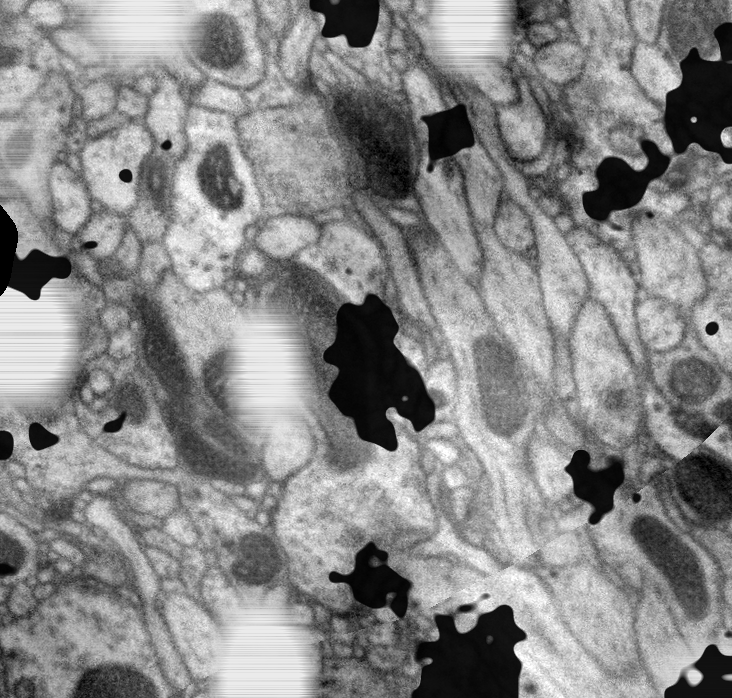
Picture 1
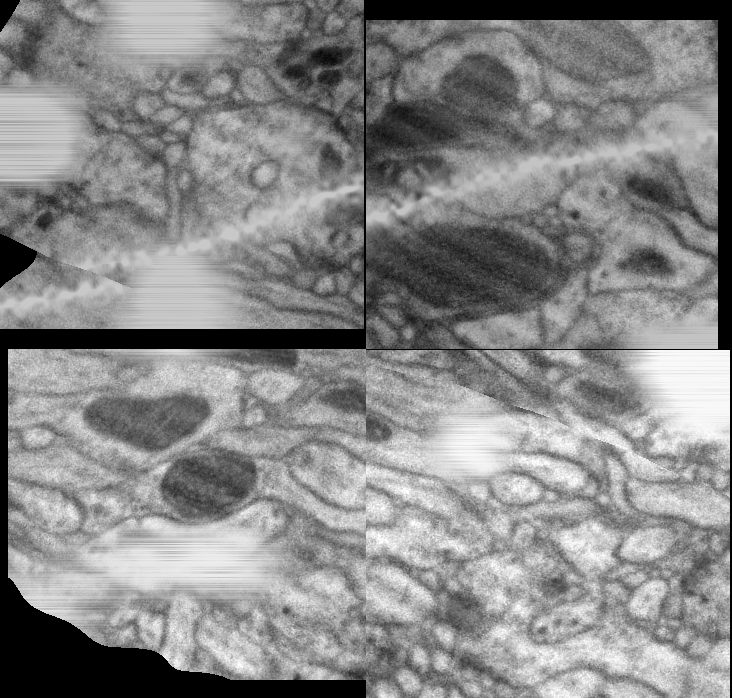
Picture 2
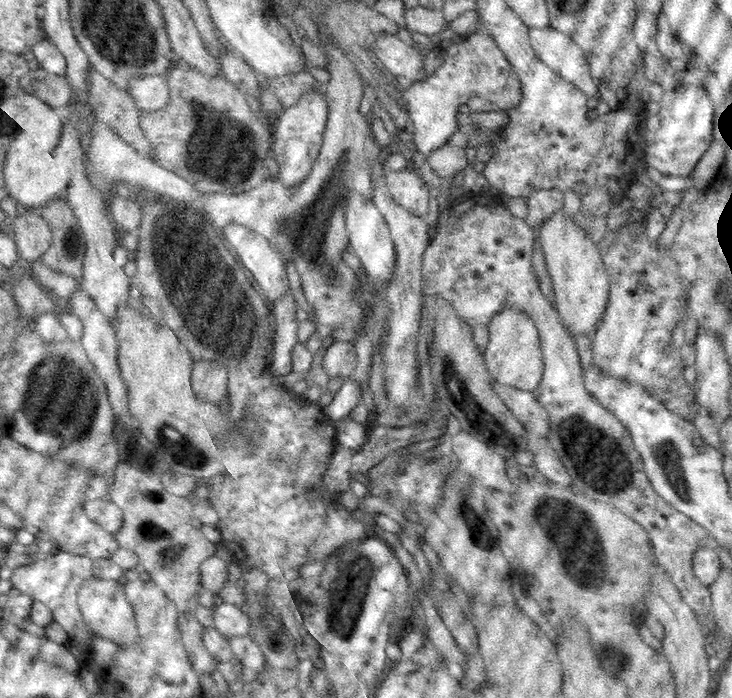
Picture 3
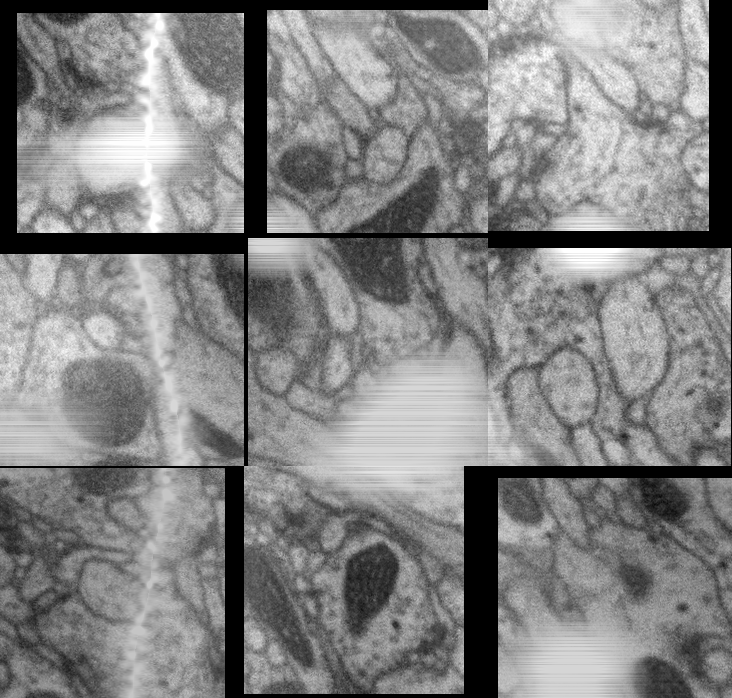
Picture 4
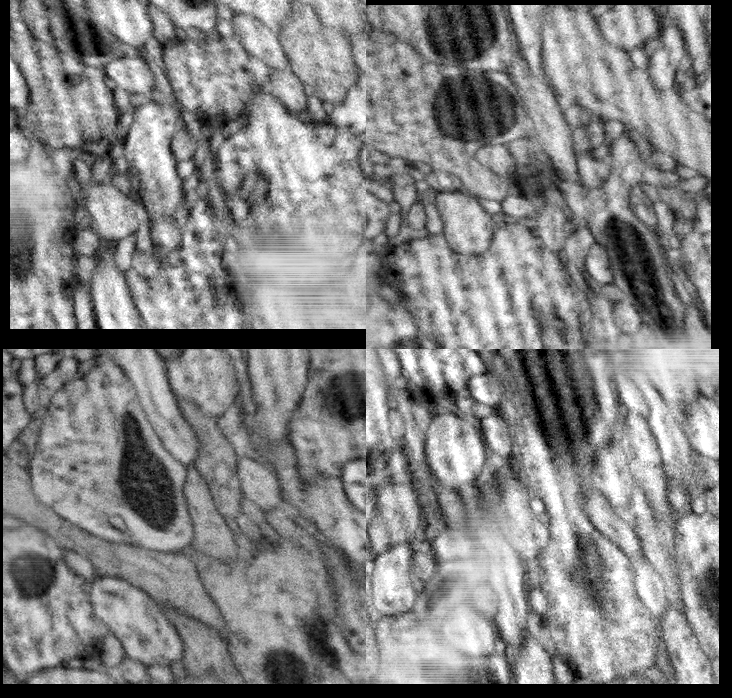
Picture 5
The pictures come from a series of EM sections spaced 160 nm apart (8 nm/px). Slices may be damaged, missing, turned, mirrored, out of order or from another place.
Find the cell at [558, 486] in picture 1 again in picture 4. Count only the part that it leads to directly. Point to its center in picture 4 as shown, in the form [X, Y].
[570, 512]

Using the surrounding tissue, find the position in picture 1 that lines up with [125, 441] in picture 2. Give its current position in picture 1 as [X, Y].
[710, 584]

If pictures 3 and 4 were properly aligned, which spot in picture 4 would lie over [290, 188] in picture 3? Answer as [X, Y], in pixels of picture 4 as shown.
[374, 200]

